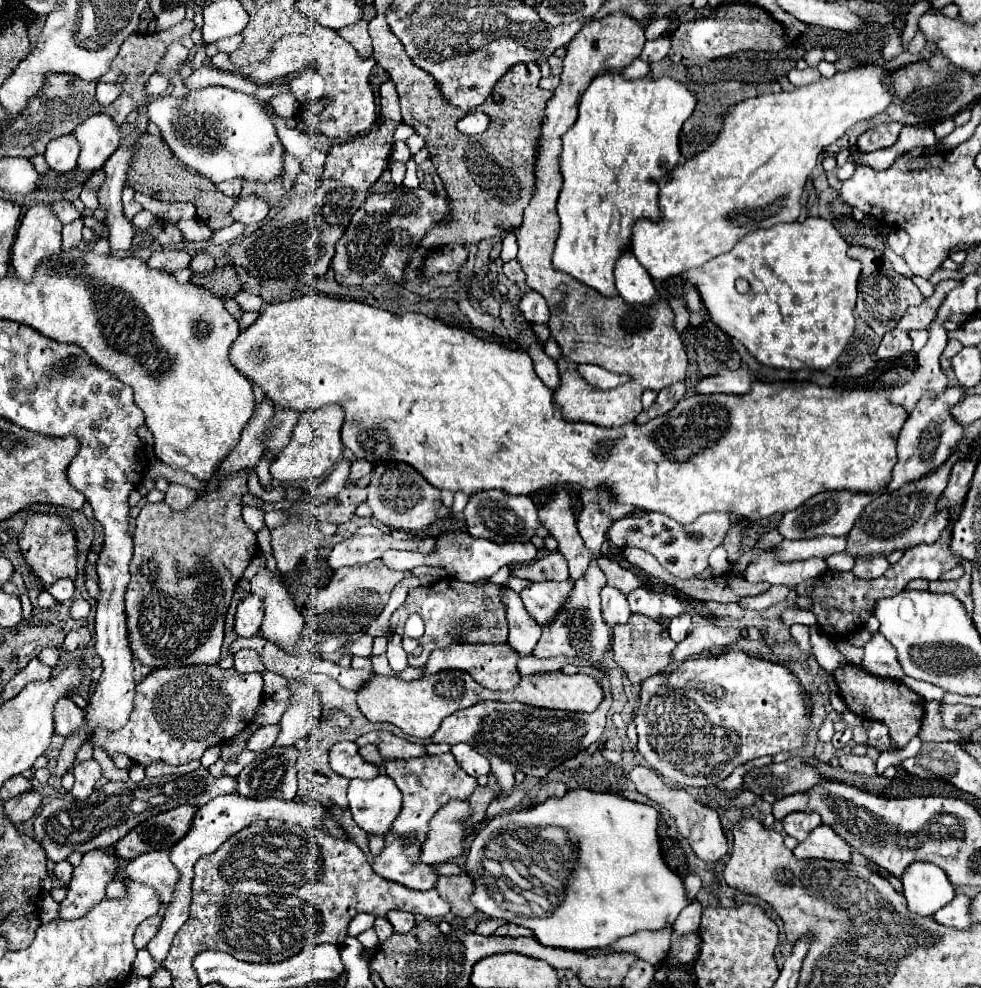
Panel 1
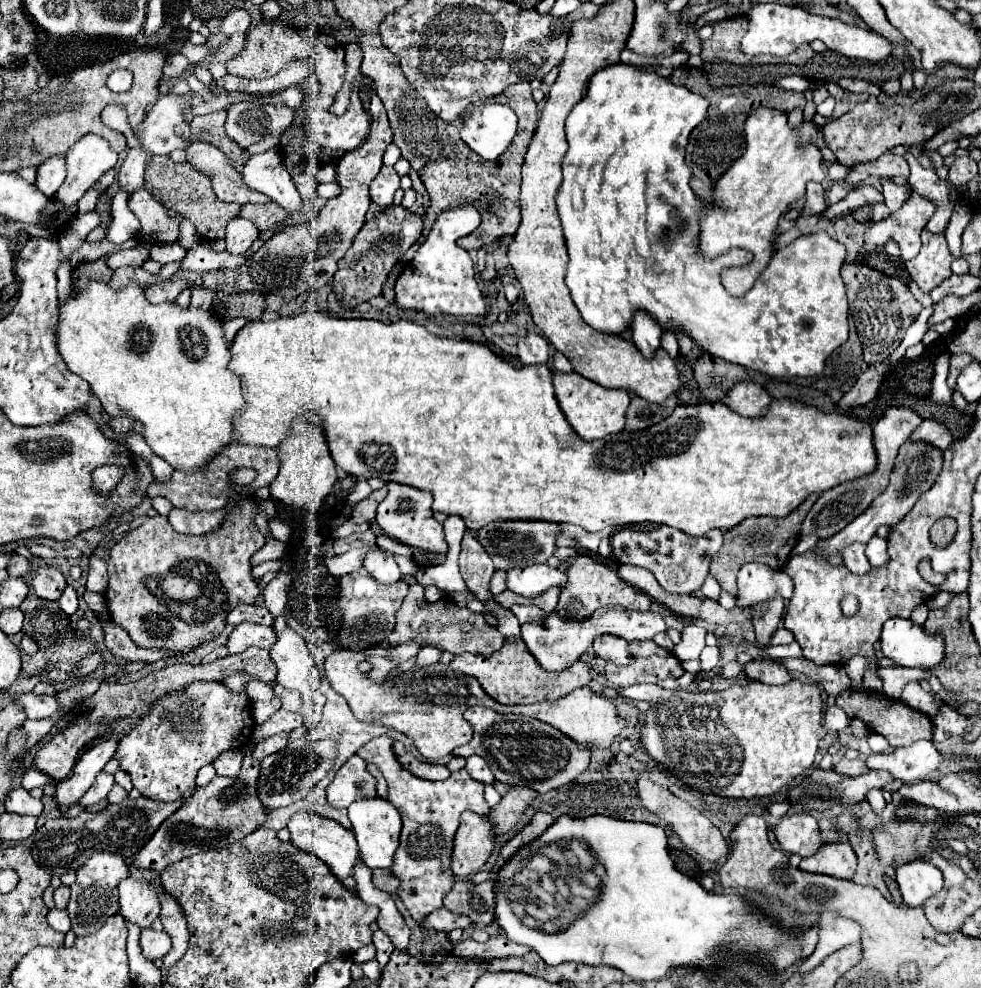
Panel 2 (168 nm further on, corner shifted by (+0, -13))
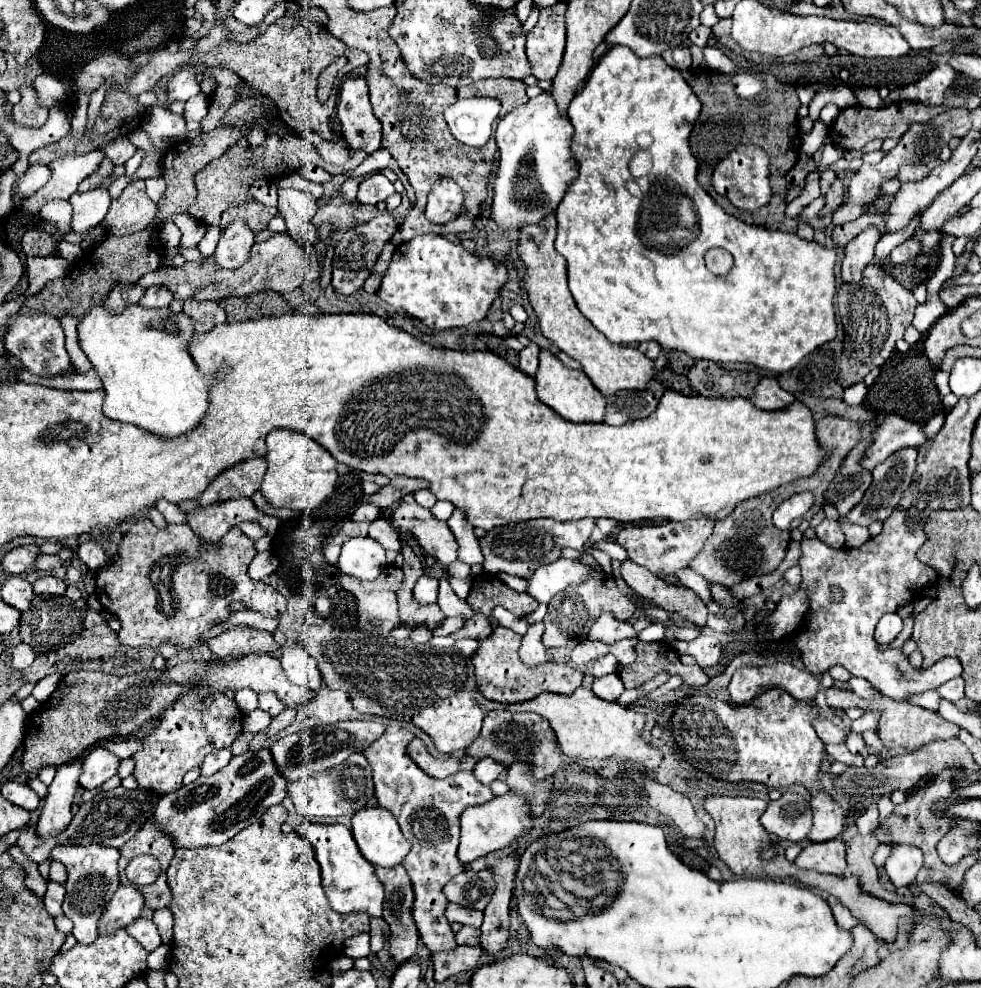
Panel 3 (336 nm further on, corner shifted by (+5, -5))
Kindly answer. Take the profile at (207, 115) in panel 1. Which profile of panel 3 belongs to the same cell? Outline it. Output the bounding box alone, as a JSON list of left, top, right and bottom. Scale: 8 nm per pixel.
[278,189,320,251]

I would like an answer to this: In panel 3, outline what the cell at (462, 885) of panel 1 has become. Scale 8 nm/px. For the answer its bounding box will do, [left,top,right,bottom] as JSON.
[444,869,496,911]

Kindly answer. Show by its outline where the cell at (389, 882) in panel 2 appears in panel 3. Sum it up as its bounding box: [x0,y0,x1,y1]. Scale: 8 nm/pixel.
[376,865,418,965]

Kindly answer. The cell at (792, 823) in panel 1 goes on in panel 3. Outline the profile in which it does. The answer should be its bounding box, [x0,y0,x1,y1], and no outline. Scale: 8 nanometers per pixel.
[760,793,812,843]

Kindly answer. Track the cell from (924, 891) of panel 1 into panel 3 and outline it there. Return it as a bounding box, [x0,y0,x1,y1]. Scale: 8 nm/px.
[884,845,922,887]

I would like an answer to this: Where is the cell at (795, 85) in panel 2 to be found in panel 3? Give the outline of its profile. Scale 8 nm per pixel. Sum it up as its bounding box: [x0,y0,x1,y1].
[730,73,764,99]

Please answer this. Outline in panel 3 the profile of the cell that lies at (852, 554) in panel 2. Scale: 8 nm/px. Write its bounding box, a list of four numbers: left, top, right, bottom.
[816,517,844,549]

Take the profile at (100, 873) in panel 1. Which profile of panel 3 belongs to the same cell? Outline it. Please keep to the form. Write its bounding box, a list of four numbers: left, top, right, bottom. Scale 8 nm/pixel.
[50,843,118,945]

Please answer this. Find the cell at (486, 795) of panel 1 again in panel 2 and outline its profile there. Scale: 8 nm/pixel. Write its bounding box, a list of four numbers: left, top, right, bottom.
[487,787,537,835]

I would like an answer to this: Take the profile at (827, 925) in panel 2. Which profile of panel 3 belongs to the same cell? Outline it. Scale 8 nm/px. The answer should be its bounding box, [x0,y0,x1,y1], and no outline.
[828,897,858,929]

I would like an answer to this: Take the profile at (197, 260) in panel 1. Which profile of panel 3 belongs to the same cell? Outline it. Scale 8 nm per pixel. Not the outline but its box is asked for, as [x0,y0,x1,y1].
[184,301,226,333]

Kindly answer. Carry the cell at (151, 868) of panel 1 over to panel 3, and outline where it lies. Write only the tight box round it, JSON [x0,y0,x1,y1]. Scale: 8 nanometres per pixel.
[98,885,144,935]

